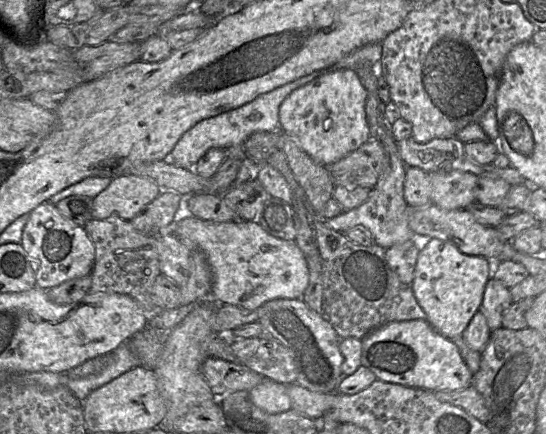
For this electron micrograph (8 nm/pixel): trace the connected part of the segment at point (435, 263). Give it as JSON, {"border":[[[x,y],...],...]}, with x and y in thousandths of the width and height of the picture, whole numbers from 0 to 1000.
{"border":[[[808,551],[771,555],[755,671],[782,728],[780,740],[800,765],[822,783],[841,776],[879,714],[890,654],[901,638],[905,604],[883,590],[852,585],[826,558]]]}

